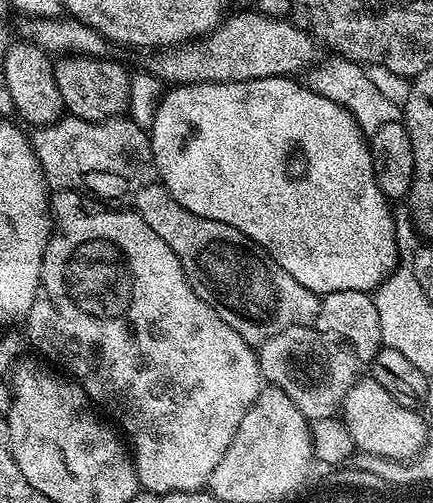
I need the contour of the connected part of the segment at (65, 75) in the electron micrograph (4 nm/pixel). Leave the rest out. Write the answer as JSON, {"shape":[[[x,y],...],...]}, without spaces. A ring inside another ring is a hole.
{"shape":[[[58,54],[53,59],[55,85],[59,85],[59,97],[63,97],[65,111],[72,118],[100,123],[103,119],[124,116],[129,110],[130,72],[113,57],[82,54]]]}

